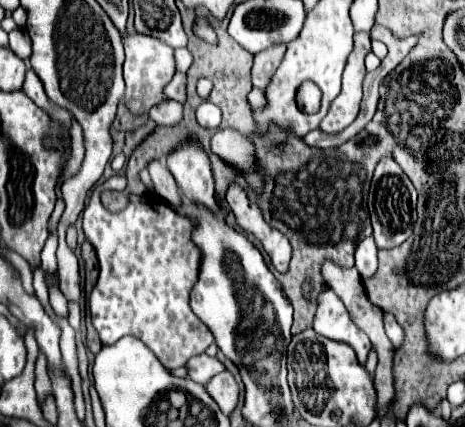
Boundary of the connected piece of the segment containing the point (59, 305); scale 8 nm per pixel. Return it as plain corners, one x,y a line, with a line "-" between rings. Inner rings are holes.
53,279
51,285
49,285
49,303
51,303
53,311
57,311
59,315
65,315
67,317
67,299
61,293
59,285
57,285
57,279

